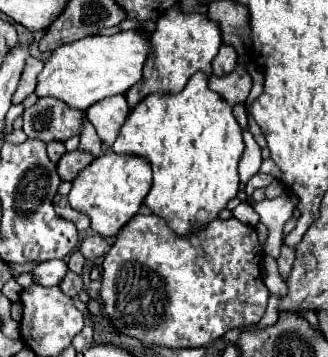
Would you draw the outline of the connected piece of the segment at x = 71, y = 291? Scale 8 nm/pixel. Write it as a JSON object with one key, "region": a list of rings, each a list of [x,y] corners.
{"region":[[[66,272],[66,276],[60,280],[60,284],[58,284],[58,288],[60,290],[64,290],[64,294],[66,296],[70,296],[70,298],[74,298],[74,296],[78,296],[78,292],[84,288],[84,282],[82,282],[82,278],[78,276],[78,274],[74,274],[74,272]]]}

